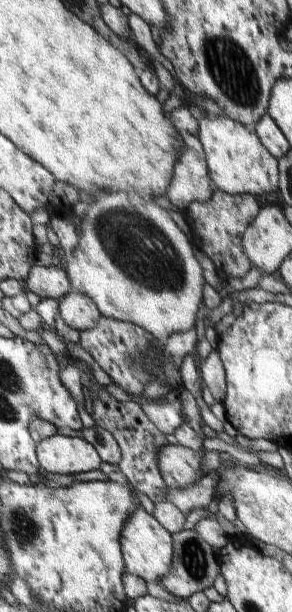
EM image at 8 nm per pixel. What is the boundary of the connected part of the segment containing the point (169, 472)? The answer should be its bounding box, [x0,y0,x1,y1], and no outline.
[157,445,203,489]

